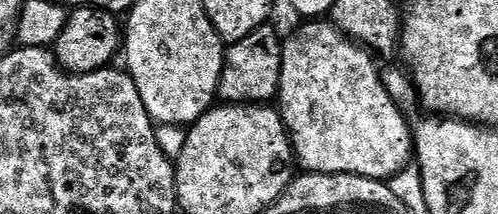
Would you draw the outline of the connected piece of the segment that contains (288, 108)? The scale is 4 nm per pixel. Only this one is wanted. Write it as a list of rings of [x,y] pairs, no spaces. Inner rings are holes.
[[[310,20],[304,25],[284,42],[284,64],[276,95],[297,161],[301,165],[303,162],[311,174],[394,178],[411,165],[416,138],[386,91],[383,71],[374,63],[375,55],[346,37],[330,20]],[[374,138],[386,138],[394,146],[366,146]]]

